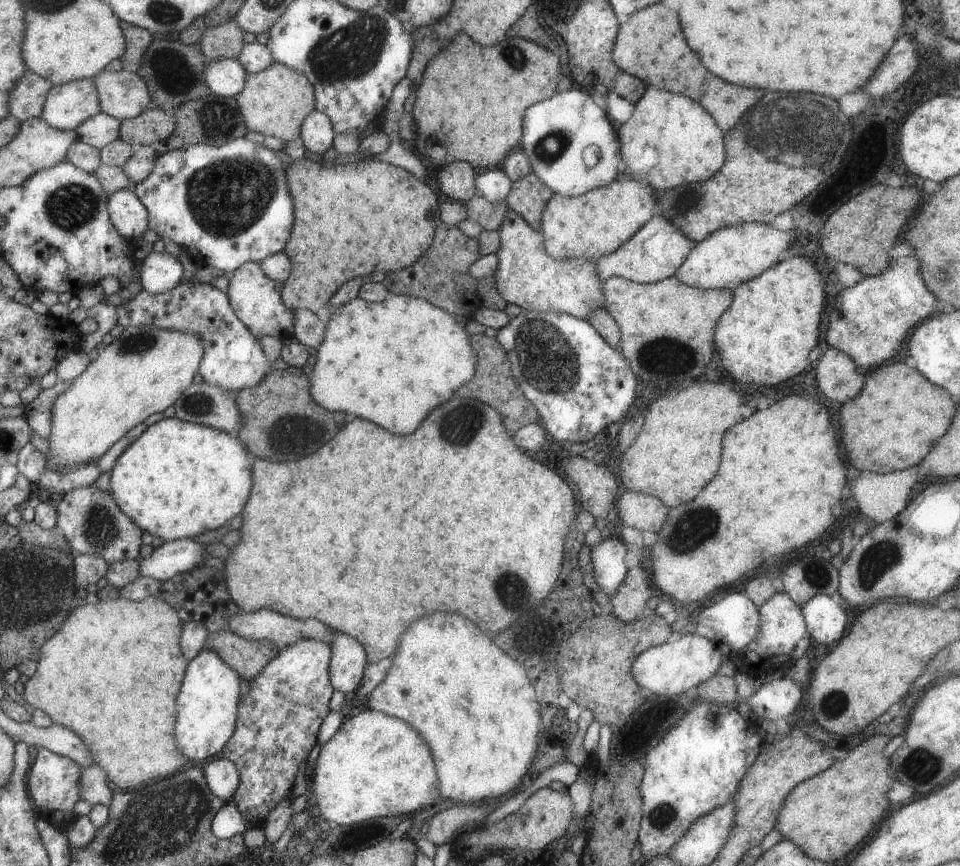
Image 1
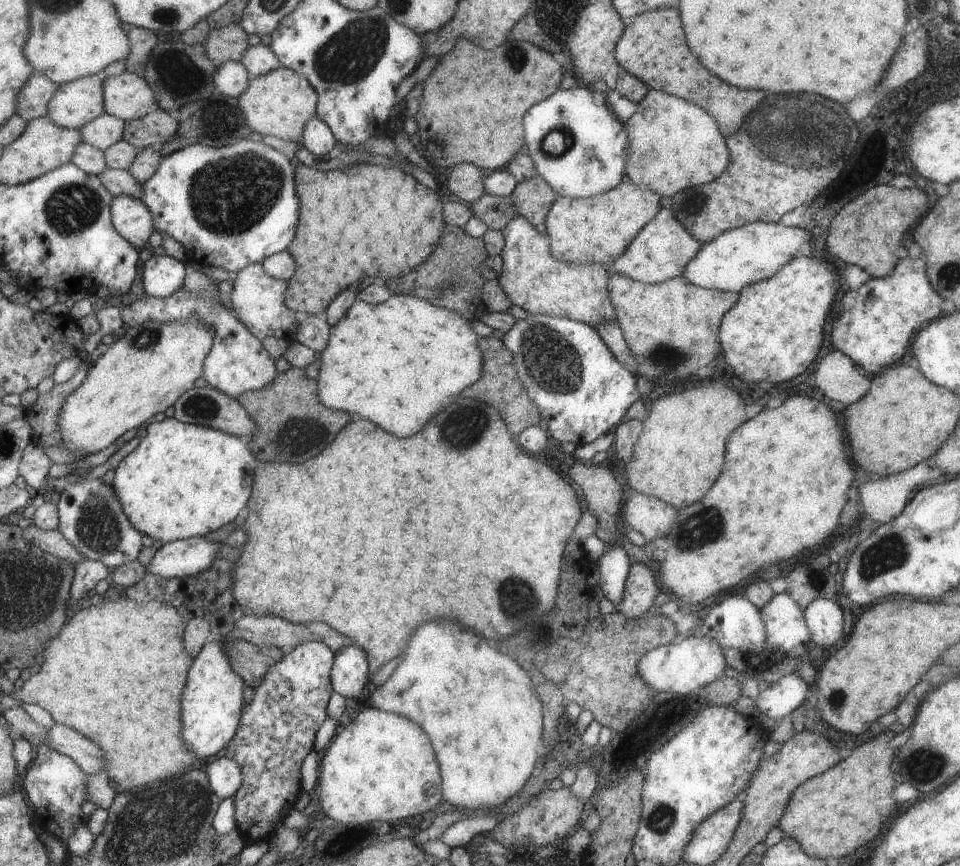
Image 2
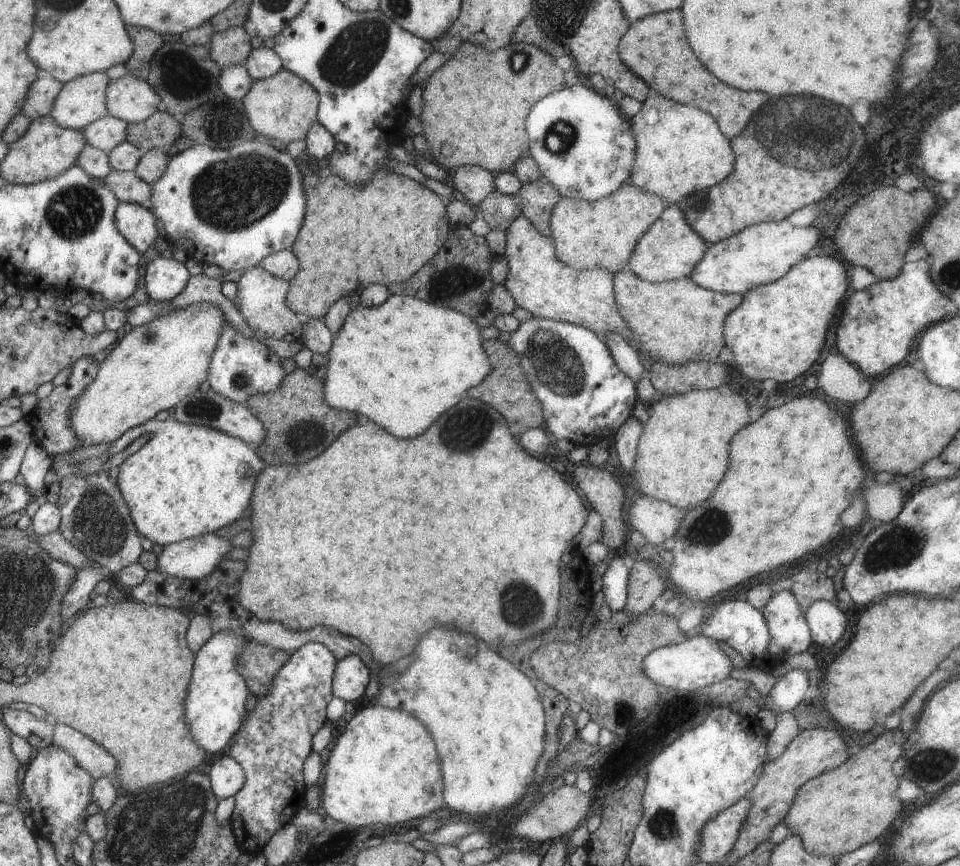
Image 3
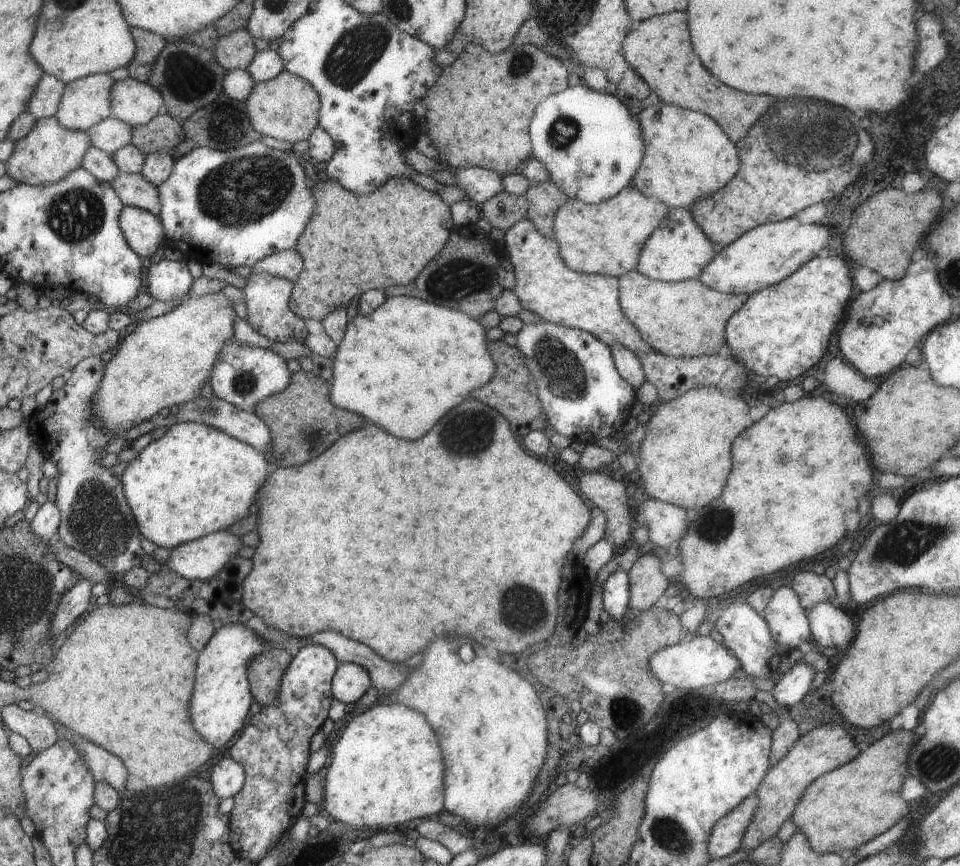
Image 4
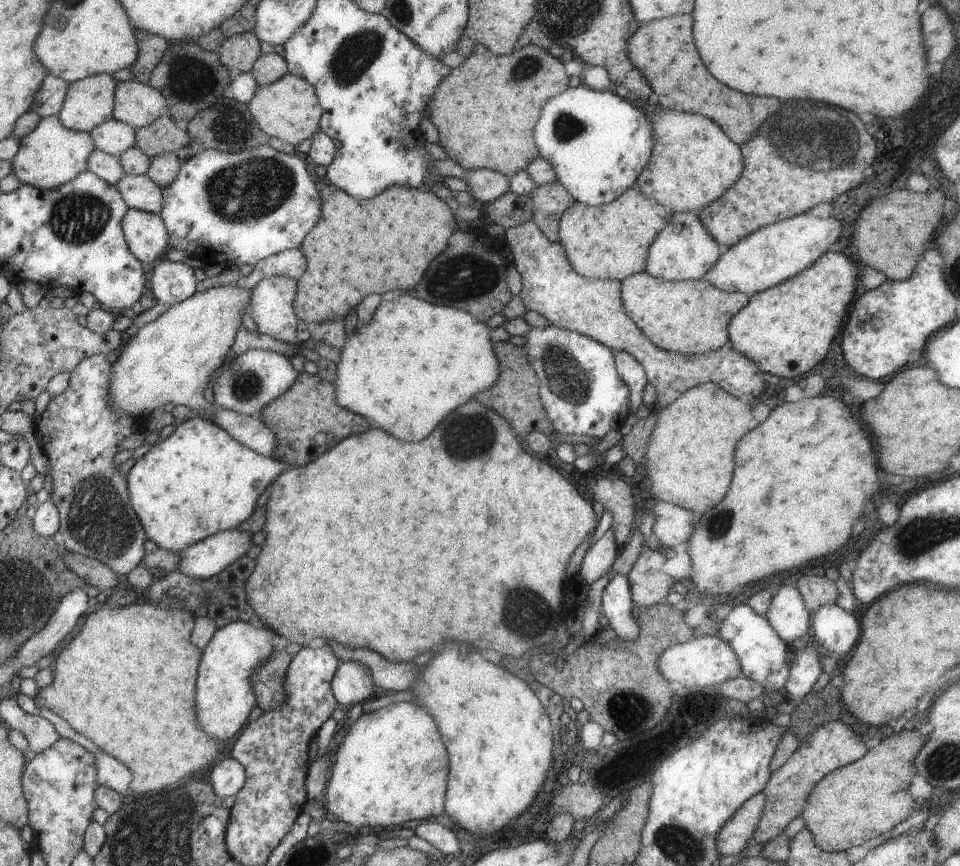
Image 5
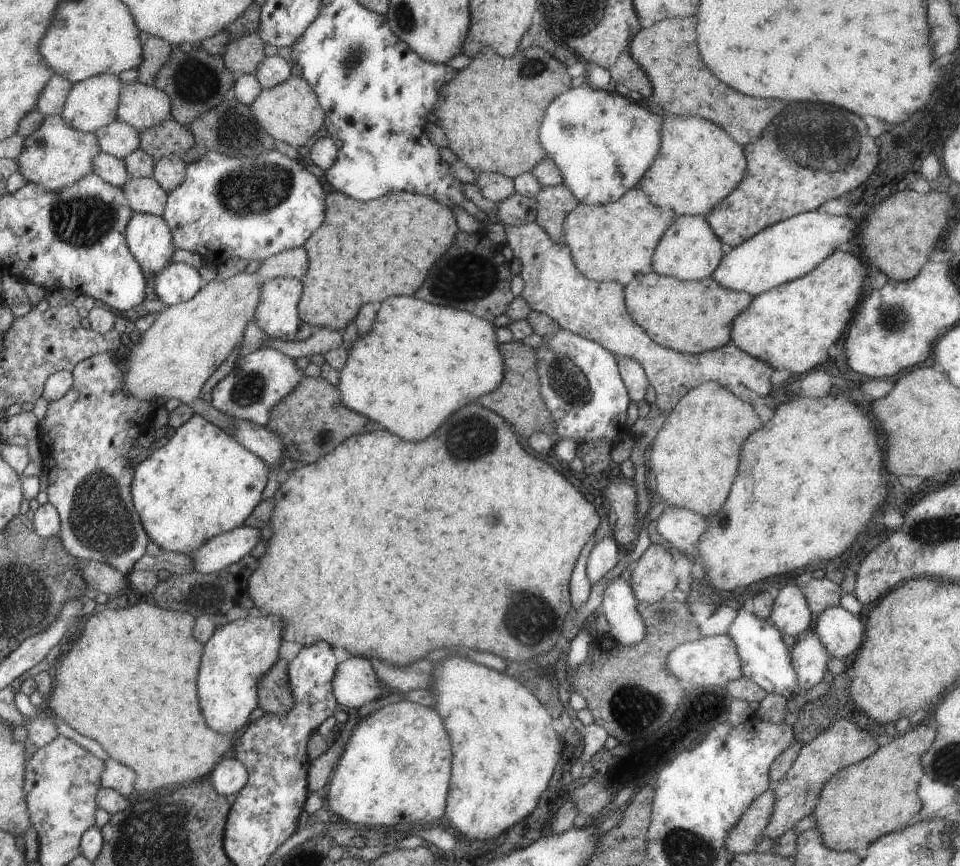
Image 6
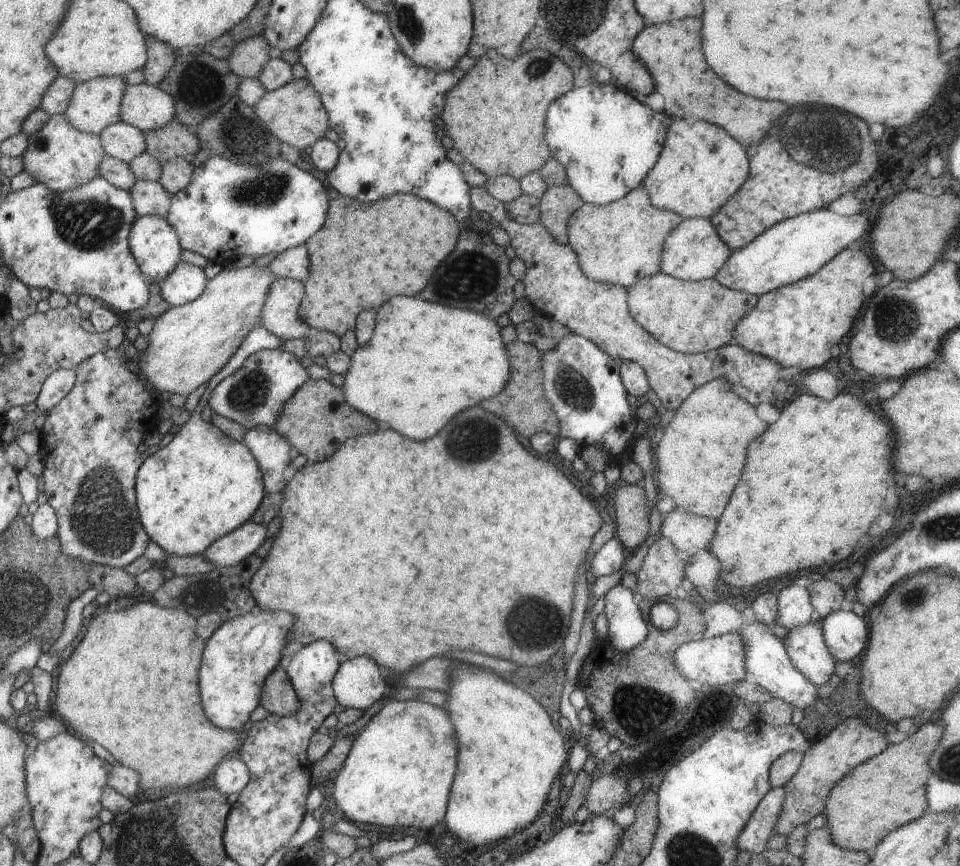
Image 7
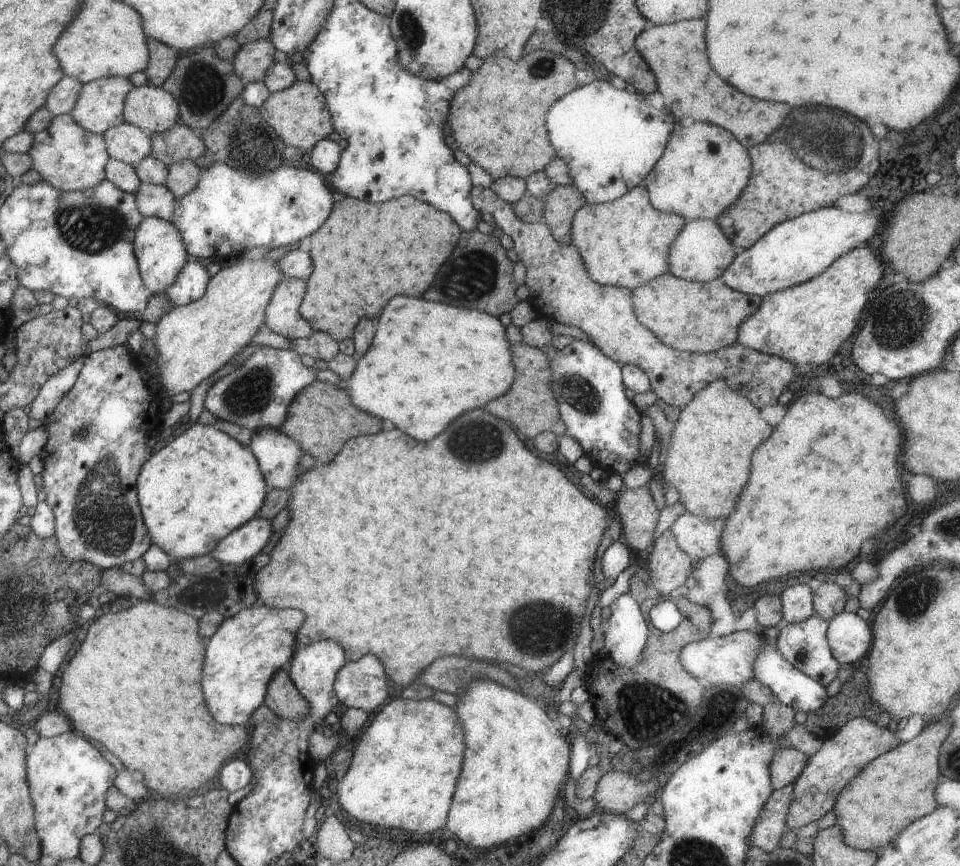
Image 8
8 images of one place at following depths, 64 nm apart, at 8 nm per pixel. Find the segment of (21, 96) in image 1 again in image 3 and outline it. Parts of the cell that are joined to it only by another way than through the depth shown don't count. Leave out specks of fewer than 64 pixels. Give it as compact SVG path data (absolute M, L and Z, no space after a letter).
M43 74L30 89L24 110L31 119L50 117L65 83L50 74Z

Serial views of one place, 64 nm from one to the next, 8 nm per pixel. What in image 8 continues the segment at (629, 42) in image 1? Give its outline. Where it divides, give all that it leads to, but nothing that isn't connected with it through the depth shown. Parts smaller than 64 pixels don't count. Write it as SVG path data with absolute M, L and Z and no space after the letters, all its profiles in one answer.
M686 19L669 25L647 25L638 35L637 49L656 76L666 108L674 112L677 120L688 117L729 129L747 149L764 143L784 122L792 108L788 104L774 104L746 96L724 82L708 62L704 28L706 20Z

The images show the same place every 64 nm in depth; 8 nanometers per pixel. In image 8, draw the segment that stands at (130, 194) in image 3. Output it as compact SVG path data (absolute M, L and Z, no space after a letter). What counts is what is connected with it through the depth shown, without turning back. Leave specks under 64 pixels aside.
M142 183L138 187L135 197L138 210L145 217L172 220L176 198L166 185Z

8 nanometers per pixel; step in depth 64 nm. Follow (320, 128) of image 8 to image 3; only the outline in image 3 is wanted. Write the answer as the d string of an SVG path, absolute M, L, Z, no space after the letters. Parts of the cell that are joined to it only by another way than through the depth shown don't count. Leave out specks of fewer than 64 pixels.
M284 68L274 76L253 81L252 90L242 101L249 122L257 133L287 144L307 137L309 128L317 120L317 111L320 110L317 89L309 81Z

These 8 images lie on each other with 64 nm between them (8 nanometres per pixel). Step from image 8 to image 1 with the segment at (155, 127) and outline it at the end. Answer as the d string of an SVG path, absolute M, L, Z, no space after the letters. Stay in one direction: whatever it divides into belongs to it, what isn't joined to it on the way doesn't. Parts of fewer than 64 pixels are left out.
M122 69L115 73L104 71L96 76L103 112L124 119L131 119L152 107L152 93L148 82L138 73Z

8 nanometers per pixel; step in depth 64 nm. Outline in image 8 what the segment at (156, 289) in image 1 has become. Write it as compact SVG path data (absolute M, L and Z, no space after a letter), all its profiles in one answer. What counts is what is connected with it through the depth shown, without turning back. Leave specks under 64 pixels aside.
M190 260L182 267L174 284L167 288L166 294L176 307L193 303L208 292L210 279L210 272L204 264Z

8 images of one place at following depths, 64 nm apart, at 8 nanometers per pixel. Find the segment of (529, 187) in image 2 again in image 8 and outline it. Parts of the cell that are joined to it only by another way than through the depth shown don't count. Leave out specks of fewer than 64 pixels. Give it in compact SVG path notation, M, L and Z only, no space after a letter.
M555 185L546 195L543 222L549 225L553 236L562 244L571 244L571 226L574 215L587 202L579 188L572 185Z

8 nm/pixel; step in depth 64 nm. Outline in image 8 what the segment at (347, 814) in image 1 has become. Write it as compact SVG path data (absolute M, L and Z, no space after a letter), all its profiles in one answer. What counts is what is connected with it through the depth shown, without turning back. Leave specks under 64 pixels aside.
M396 698L390 701L380 712L372 715L370 724L363 730L357 746L353 750L353 758L347 774L340 780L338 787L339 804L342 804L344 810L348 812L349 818L356 818L362 822L384 826L384 828L403 828L410 832L434 832L442 828L449 820L450 804L452 804L452 794L456 790L458 776L462 770L462 760L464 760L465 738L464 729L460 726L460 721L455 708L444 705L434 699L412 700Z

